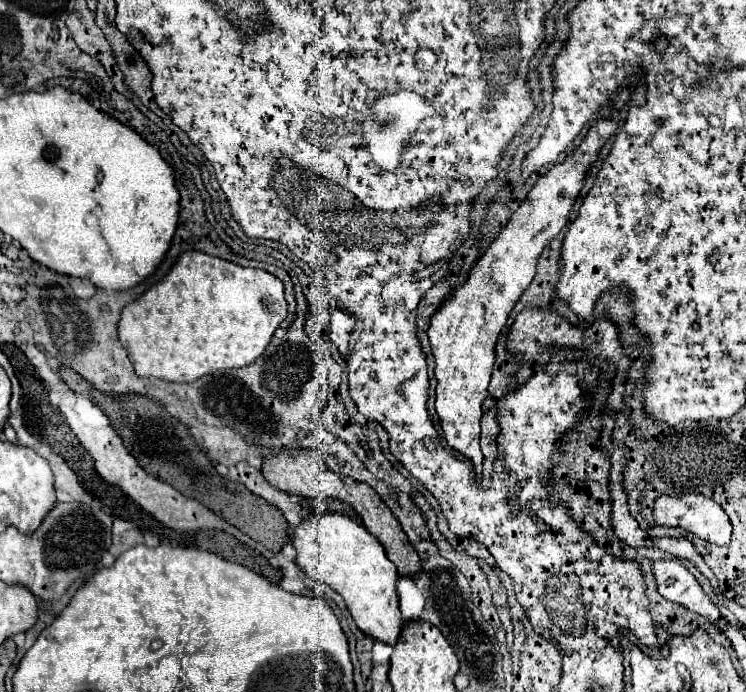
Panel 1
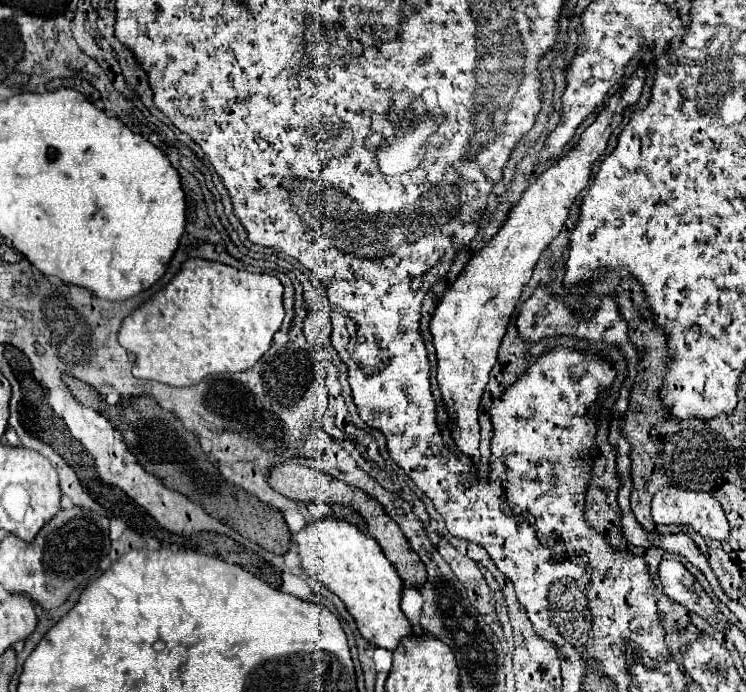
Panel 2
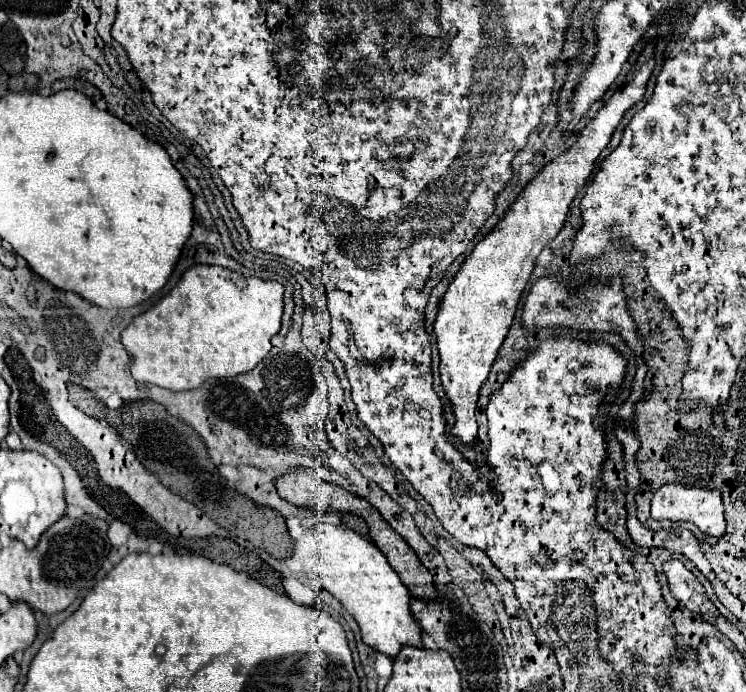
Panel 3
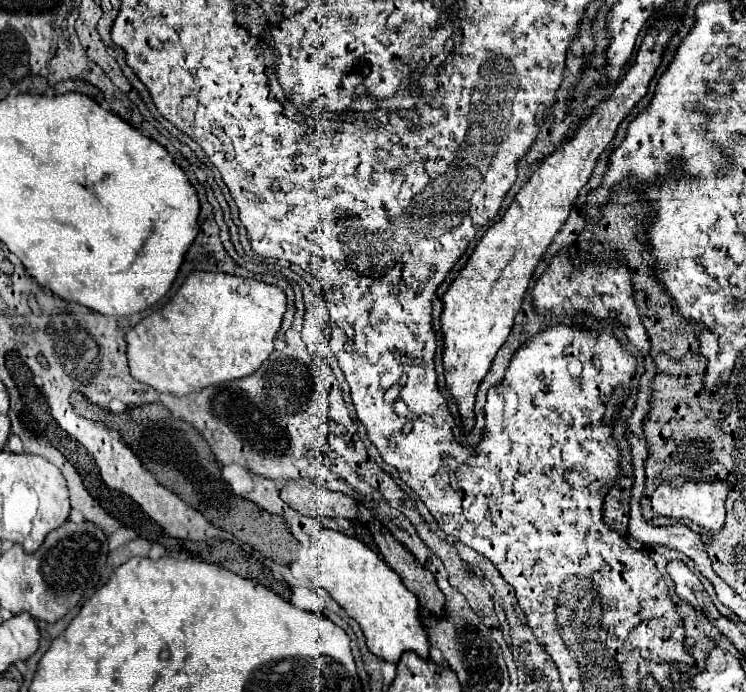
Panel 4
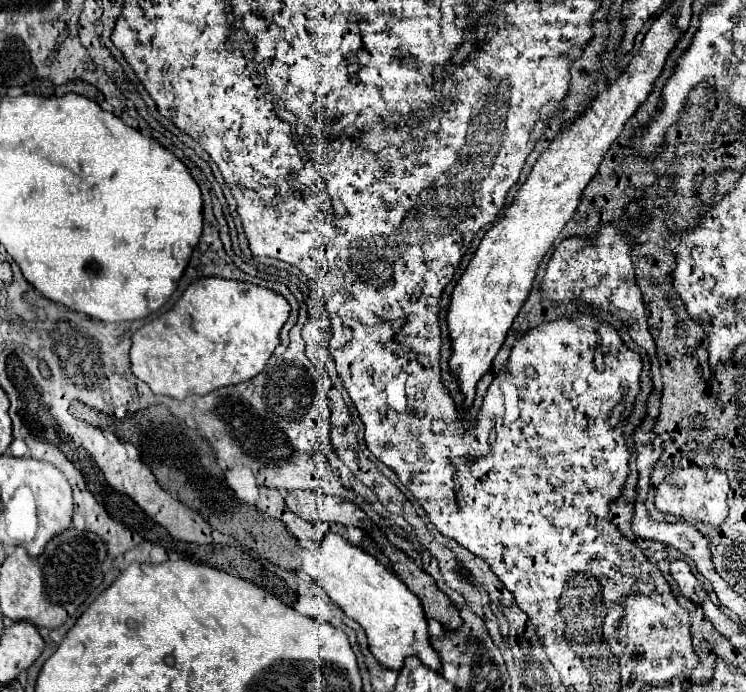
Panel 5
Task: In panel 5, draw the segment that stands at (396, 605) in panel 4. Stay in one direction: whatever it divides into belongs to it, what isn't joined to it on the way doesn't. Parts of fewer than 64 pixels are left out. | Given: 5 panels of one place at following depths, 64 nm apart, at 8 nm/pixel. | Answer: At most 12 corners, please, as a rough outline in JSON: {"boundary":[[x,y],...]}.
{"boundary":[[330,532],[302,570],[364,628],[378,664],[430,670],[420,600],[374,556]]}

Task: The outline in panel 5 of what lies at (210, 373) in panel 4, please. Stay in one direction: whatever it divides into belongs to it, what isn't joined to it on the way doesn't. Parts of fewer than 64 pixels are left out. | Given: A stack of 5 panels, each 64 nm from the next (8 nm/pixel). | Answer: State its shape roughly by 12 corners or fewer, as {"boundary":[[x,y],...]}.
{"boundary":[[202,278],[132,336],[136,378],[184,400],[258,376],[290,314]]}

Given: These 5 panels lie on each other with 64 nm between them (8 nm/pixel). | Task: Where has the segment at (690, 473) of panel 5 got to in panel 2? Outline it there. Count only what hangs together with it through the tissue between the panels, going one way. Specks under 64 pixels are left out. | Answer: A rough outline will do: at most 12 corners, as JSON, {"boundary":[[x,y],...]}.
{"boundary":[[663,487],[656,524],[688,524],[704,538],[730,532],[720,502],[702,491]]}

